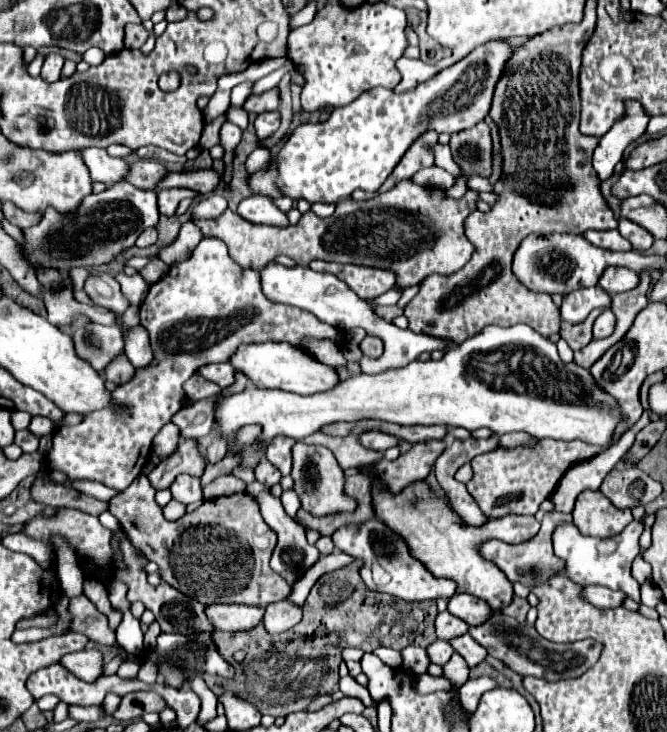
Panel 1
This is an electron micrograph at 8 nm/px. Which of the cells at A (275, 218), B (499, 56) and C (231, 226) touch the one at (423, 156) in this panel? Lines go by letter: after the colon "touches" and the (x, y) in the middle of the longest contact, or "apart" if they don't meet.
A: apart
B: touches (404, 153)
C: touches (394, 185)

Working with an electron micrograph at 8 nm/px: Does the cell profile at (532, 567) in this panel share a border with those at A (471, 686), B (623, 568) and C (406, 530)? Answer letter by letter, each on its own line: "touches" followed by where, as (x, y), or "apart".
A: apart
B: touches (552, 543)
C: touches (490, 561)

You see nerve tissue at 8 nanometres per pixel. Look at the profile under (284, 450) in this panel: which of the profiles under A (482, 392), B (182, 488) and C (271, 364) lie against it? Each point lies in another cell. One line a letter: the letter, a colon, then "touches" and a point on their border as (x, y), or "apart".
A: touches (283, 435)
B: apart
C: apart

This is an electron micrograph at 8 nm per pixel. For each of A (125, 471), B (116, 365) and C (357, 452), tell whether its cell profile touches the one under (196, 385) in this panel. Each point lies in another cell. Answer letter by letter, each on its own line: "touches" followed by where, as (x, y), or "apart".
A: touches (184, 383)
B: apart
C: apart

